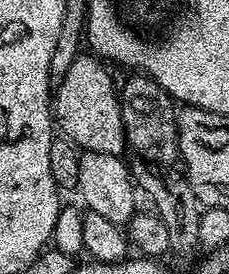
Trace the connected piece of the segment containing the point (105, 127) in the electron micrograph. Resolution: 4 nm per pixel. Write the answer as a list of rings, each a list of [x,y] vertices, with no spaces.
[[[93,55],[78,57],[66,69],[62,82],[57,82],[52,97],[52,116],[65,140],[73,141],[79,150],[104,152],[122,157],[127,152],[126,133],[121,121],[119,90],[105,64]]]

